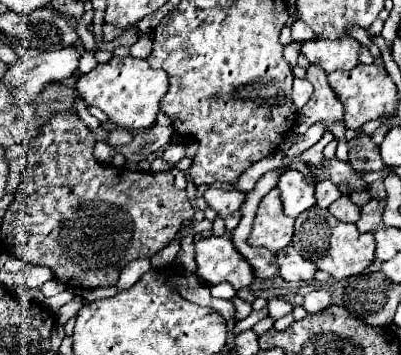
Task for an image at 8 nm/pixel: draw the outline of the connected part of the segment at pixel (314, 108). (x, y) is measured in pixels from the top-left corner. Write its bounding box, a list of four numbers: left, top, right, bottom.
[295,65,343,133]

